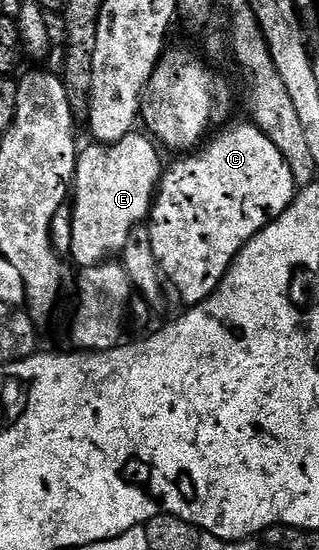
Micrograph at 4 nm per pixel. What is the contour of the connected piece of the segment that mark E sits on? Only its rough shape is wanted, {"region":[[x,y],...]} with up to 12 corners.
{"region":[[132,133],[78,152],[69,255],[118,256],[165,174]]}

